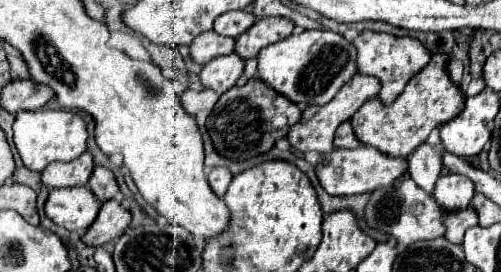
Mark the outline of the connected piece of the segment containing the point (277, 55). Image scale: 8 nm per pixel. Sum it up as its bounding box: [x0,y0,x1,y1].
[256,30,356,106]

